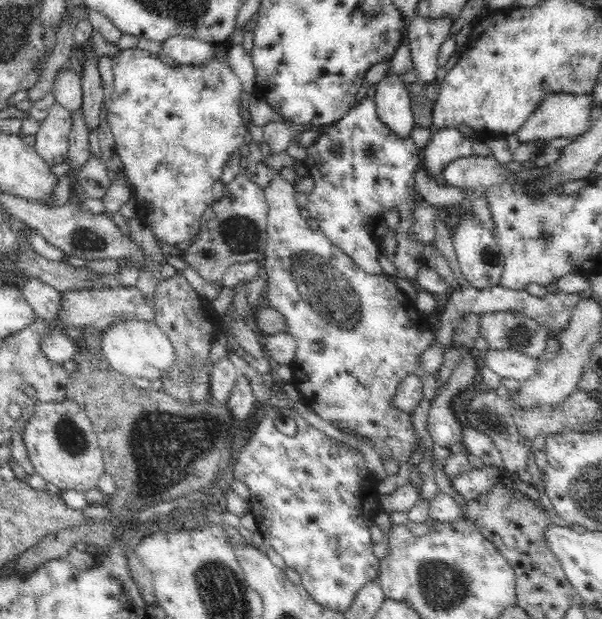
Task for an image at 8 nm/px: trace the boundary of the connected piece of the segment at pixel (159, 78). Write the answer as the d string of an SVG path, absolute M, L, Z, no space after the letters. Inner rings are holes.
M224 45L218 55L204 65L176 65L176 67L167 66L161 62L156 55L151 55L146 50L141 48L130 48L120 50L114 57L112 57L112 68L114 72L114 92L111 99L106 105L107 115L106 119L111 129L111 134L114 137L114 153L119 155L124 164L124 175L128 178L133 188L133 196L136 198L138 216L145 223L145 225L152 231L157 239L162 243L168 245L178 245L182 241L194 239L201 229L201 220L204 216L204 211L211 204L214 203L212 195L212 185L220 180L222 169L228 159L232 157L234 151L237 151L243 143L244 134L247 131L247 125L242 122L240 116L240 96L243 88L240 80L230 66L227 64L227 48Z

